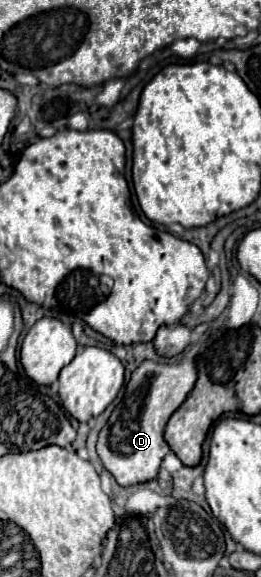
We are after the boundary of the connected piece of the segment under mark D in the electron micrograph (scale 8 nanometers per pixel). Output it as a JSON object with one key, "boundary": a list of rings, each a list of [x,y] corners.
{"boundary":[[[189,359],[183,363],[155,363],[143,361],[133,373],[125,387],[121,403],[111,413],[107,425],[101,429],[97,441],[97,453],[105,469],[123,487],[155,479],[163,457],[169,453],[169,445],[163,439],[163,429],[169,417],[187,399],[189,391],[197,381],[197,361]]]}

